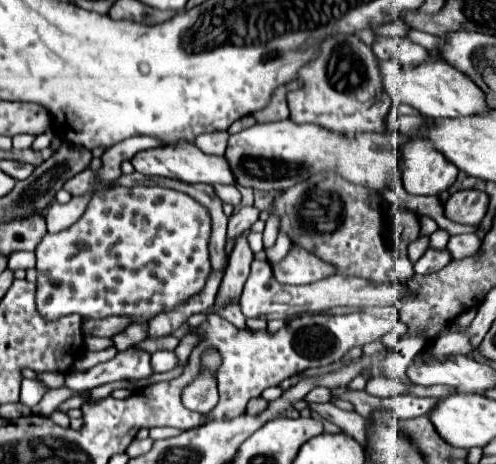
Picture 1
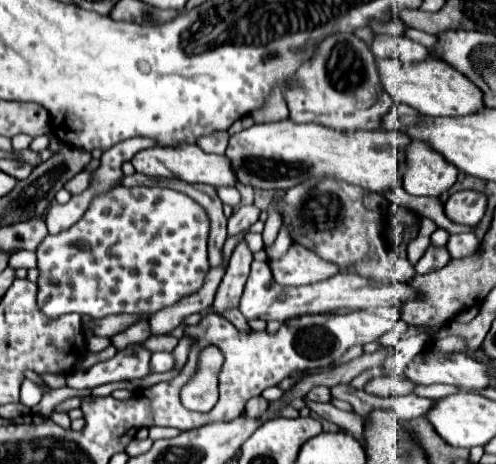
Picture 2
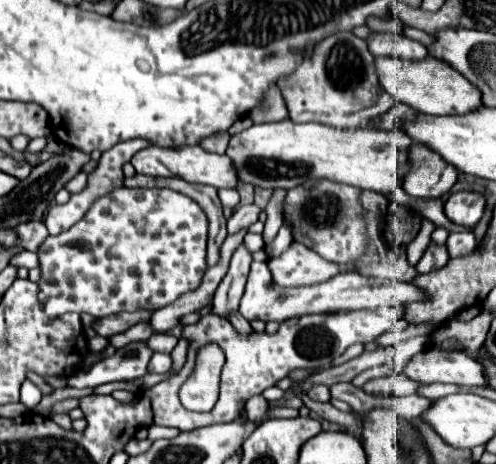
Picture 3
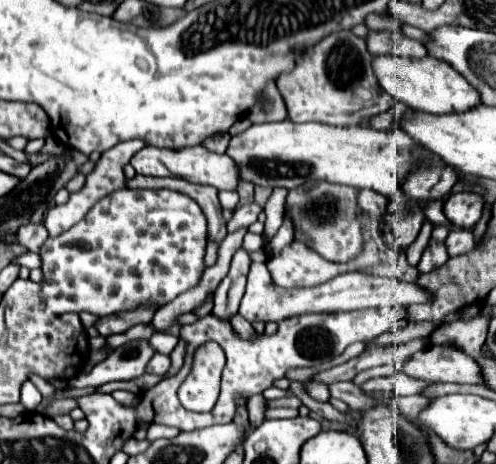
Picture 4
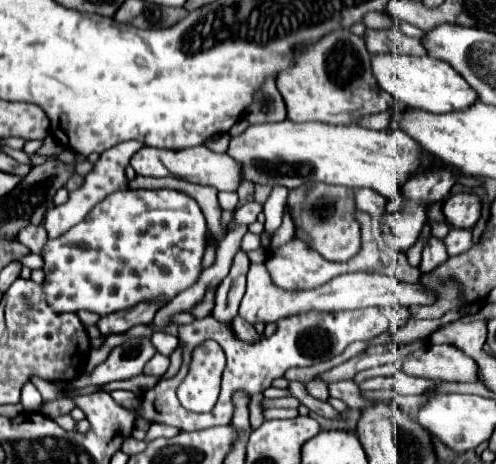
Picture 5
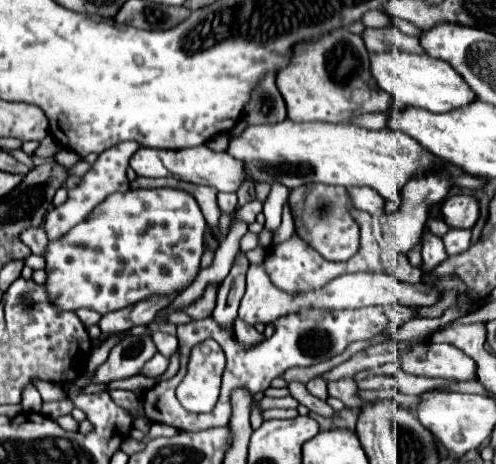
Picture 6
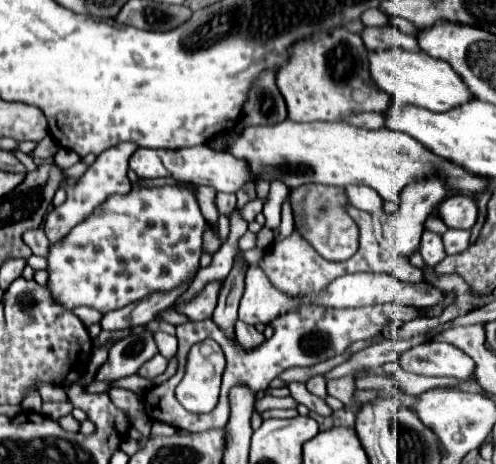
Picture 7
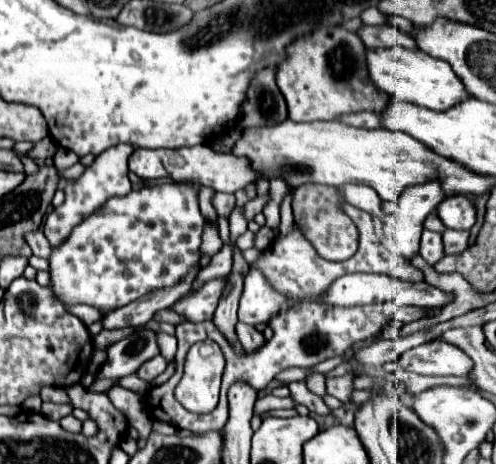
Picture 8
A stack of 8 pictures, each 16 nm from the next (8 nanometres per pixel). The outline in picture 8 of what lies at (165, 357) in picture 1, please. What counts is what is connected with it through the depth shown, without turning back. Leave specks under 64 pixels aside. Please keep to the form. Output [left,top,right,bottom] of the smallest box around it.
[136,356,166,382]

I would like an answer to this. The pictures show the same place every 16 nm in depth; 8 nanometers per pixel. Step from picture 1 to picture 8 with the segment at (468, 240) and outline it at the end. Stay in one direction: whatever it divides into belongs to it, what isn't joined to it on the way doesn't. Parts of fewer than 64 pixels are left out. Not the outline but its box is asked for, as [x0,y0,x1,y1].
[444,230,470,254]

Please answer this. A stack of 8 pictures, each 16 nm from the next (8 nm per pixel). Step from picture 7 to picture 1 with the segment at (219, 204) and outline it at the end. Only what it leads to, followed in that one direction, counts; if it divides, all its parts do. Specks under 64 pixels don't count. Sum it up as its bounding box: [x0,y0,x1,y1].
[214,186,240,206]

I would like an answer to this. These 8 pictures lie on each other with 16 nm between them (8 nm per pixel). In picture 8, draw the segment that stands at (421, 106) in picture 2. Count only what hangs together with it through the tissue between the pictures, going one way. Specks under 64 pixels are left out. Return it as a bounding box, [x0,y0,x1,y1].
[366,48,468,112]

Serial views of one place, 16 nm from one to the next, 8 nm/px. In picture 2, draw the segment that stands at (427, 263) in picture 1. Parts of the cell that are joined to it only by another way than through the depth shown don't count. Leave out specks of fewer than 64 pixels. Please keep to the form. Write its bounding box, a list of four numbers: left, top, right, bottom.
[414,246,450,274]

